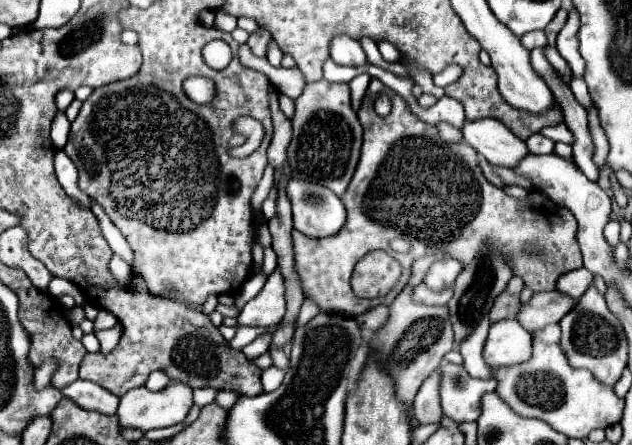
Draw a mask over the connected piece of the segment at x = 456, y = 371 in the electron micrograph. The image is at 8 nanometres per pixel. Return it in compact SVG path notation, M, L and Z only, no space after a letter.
M447 363L441 369L441 409L443 415L455 423L477 421L481 409L481 395L497 387L494 378L489 381L471 377L463 365Z

